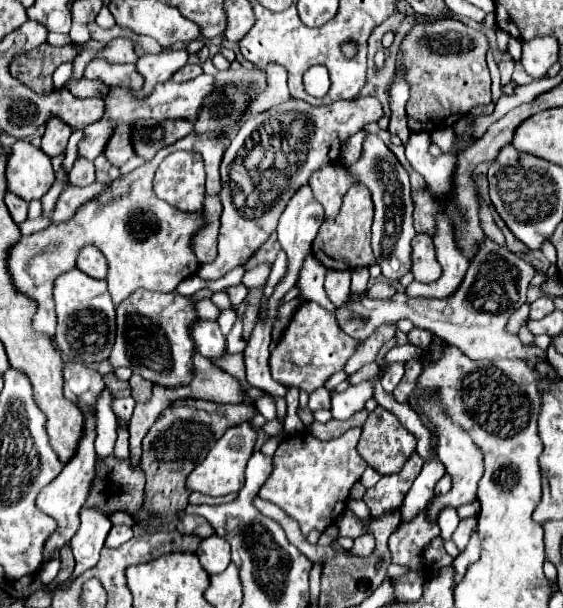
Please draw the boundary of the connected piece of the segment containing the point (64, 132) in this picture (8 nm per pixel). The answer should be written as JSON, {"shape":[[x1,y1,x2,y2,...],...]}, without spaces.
{"shape":[[54,117,46,123,46,133,42,137,42,151,48,153,50,157,62,155,66,151,66,143,72,135,72,129,68,123,64,123,62,119]]}

